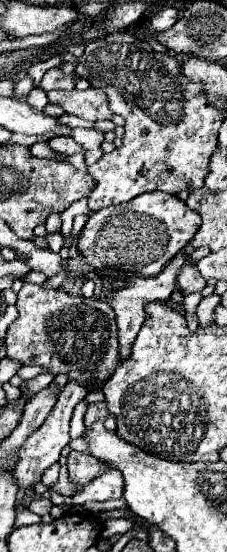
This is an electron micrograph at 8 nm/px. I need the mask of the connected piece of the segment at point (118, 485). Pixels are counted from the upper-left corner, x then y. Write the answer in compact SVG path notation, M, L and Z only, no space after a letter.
M108 469L102 477L96 477L76 495L62 495L56 489L50 489L50 499L54 505L84 505L86 501L108 501L120 499L124 493L124 477L116 469Z

